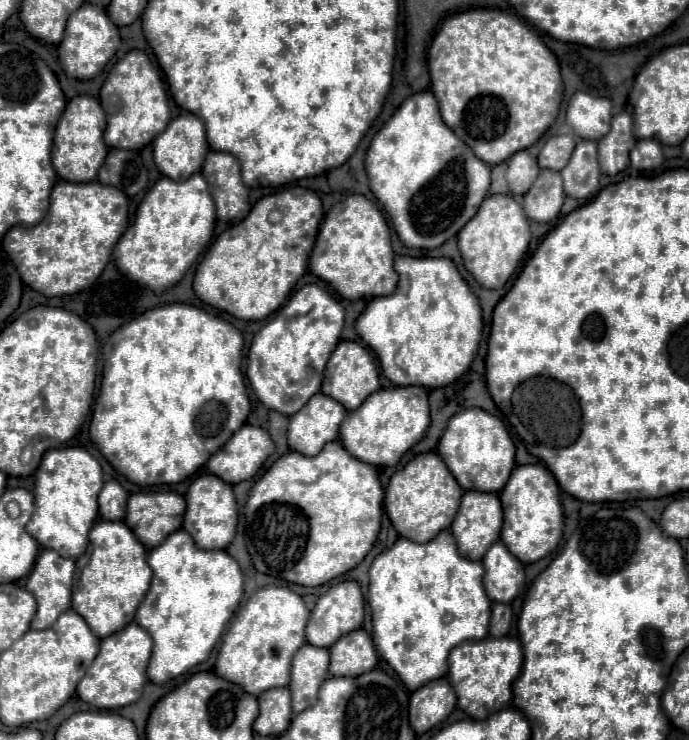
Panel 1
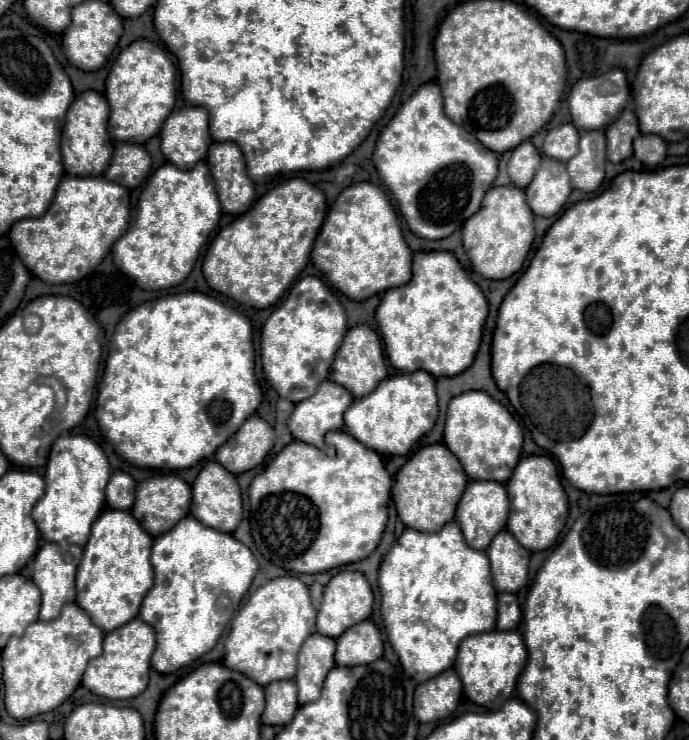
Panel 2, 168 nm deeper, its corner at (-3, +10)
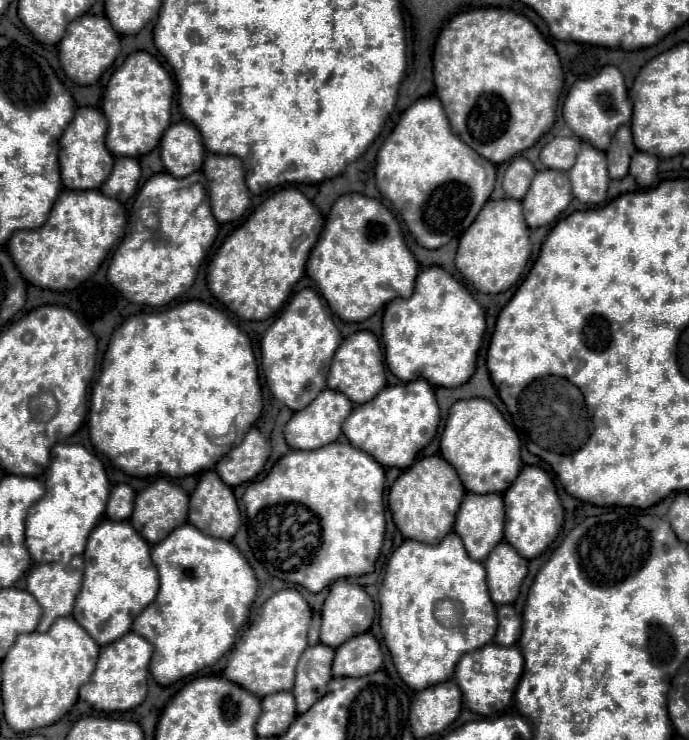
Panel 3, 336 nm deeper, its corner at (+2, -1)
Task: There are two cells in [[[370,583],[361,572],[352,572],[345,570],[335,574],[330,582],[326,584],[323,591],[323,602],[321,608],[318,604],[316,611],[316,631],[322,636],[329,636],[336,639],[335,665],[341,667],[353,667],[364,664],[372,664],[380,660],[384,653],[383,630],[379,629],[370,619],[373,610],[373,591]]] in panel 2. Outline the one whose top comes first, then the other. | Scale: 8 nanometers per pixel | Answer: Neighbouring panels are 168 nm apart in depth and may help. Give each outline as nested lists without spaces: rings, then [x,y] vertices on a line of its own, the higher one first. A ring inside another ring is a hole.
[[[345,570],[335,574],[321,590],[323,591],[323,602],[321,602],[321,608],[318,604],[316,611],[317,633],[337,639],[348,628],[352,628],[354,624],[370,619],[374,606],[374,594],[369,584],[367,578],[361,572]]]
[[[371,619],[348,628],[336,639],[335,665],[353,667],[372,664],[384,653],[384,632]]]

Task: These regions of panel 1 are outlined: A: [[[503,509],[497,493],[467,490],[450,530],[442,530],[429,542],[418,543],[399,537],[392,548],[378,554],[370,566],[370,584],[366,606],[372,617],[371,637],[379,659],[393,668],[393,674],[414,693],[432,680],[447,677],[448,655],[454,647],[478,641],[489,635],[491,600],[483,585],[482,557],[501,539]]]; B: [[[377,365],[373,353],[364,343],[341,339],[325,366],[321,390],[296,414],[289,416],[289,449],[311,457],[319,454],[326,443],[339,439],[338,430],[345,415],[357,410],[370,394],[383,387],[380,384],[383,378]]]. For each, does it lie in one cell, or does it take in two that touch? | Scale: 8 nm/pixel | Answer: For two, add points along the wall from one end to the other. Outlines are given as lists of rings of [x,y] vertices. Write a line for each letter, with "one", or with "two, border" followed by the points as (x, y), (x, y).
A: two, border (451, 532), (457, 550), (468, 559), (480, 561)
B: two, border (319, 392), (335, 399), (347, 412)

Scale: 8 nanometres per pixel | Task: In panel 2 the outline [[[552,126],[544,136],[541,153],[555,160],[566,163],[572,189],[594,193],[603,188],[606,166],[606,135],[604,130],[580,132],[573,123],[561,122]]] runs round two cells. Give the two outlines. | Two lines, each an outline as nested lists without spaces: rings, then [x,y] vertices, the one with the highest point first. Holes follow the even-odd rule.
[[[561,122],[552,126],[552,129],[544,136],[541,153],[555,160],[567,163],[576,156],[579,148],[581,132],[573,126],[573,123]]]
[[[605,131],[581,132],[578,152],[566,163],[572,189],[586,193],[601,190],[606,161]]]

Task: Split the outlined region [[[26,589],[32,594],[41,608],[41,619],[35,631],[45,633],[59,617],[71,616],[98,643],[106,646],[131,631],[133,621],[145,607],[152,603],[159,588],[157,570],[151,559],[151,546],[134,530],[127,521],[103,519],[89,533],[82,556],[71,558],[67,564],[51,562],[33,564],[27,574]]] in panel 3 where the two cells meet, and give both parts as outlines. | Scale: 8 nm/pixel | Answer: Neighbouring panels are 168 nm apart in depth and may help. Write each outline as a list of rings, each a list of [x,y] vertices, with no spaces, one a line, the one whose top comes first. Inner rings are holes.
[[[103,519],[89,533],[83,558],[83,582],[71,617],[98,643],[106,646],[131,631],[133,621],[152,603],[159,588],[151,546],[127,521]]]
[[[75,556],[67,564],[63,564],[63,562],[33,564],[26,577],[25,590],[28,590],[28,594],[33,595],[42,611],[40,622],[38,622],[35,631],[45,633],[59,617],[71,616],[83,582],[83,558]]]

